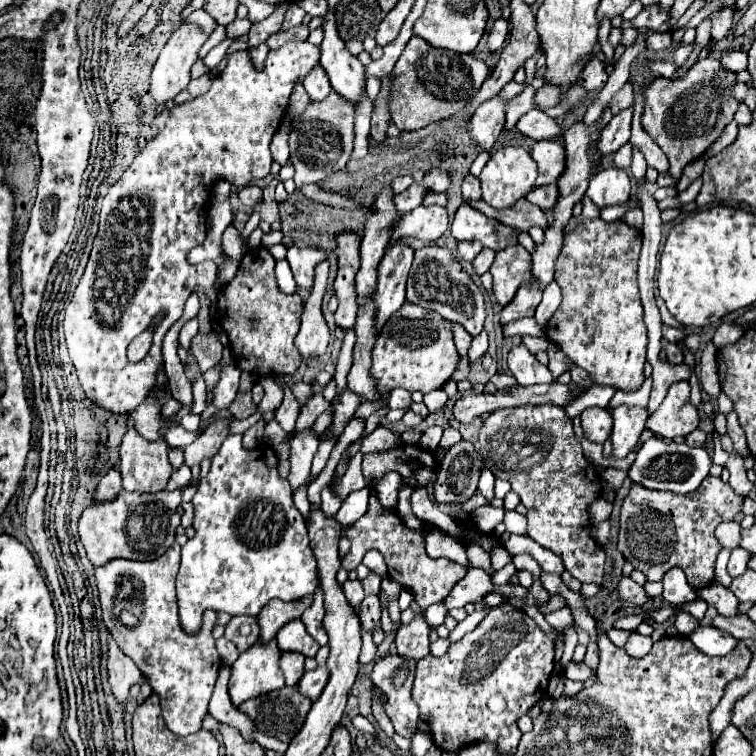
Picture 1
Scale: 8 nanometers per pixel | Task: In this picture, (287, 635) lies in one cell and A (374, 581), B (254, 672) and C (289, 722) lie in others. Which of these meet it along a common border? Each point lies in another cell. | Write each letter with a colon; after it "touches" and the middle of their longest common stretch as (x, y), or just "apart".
A: apart
B: touches (277, 645)
C: apart

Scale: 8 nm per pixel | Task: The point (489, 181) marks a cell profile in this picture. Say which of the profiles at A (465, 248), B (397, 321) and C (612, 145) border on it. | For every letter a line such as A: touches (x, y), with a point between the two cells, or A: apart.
A: apart
B: apart
C: apart

